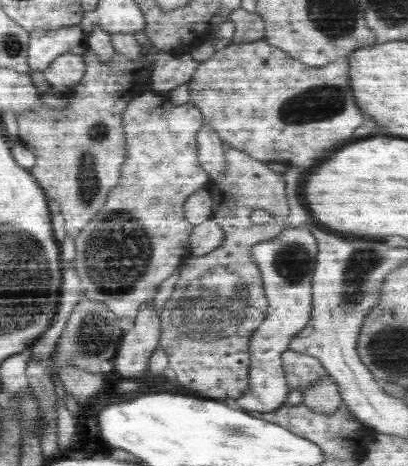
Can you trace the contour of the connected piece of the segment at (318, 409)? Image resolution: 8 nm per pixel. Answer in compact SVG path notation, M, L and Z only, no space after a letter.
M322 377L310 389L303 391L303 403L316 413L330 415L342 404L338 388L329 377Z

